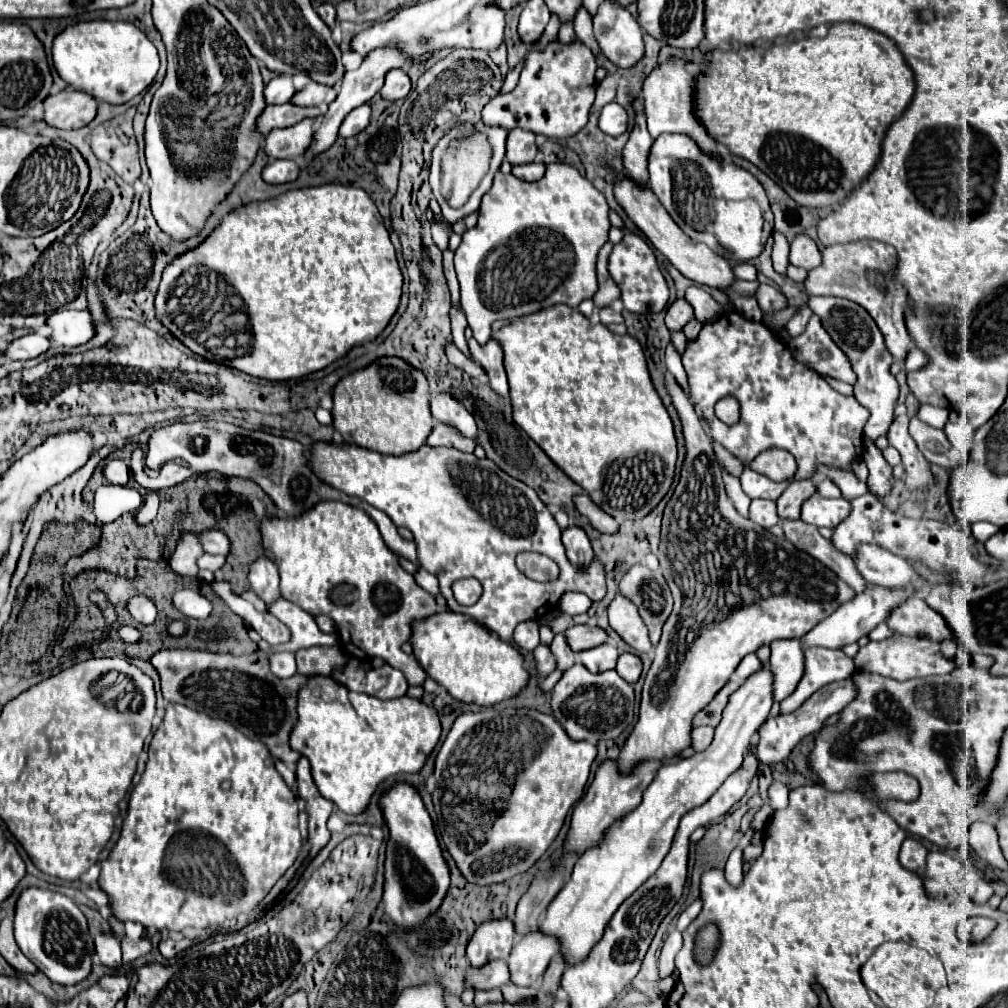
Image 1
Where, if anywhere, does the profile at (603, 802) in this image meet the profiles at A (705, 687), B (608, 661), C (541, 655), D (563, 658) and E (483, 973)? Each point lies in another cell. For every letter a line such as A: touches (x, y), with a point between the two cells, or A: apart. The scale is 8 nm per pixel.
A: touches (635, 767)
B: apart
C: apart
D: apart
E: apart

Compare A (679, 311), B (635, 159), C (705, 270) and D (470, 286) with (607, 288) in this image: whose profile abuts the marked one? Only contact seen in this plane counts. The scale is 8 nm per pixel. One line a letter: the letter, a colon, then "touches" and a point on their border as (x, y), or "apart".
A: apart
B: apart
C: apart
D: touches (596, 270)

